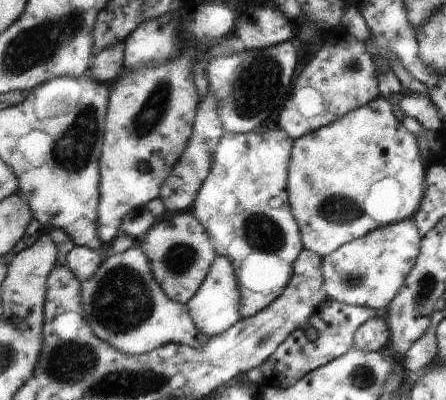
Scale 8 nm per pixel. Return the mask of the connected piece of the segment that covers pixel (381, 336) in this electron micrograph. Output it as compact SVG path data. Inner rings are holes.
M381 314L365 321L355 333L351 344L361 350L380 352L388 347L388 339L391 338L390 325L385 316Z

